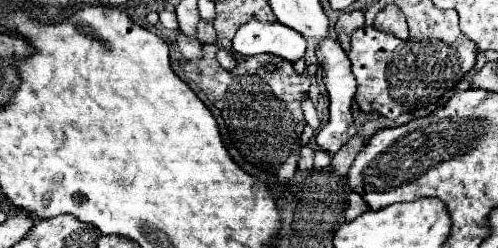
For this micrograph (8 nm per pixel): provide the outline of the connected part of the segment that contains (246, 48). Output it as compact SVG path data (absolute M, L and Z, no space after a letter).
M248 21L232 39L232 47L240 55L272 53L290 63L296 63L305 55L307 42L298 32L282 23Z

